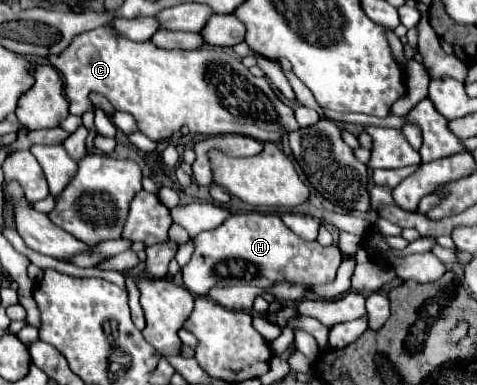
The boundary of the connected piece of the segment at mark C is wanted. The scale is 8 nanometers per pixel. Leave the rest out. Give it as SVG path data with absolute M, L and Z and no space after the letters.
M96 28L74 36L74 40L54 56L48 56L48 62L62 74L66 80L66 96L70 100L70 114L82 116L90 110L90 92L98 92L110 100L110 104L128 112L136 118L136 124L142 134L150 140L166 140L182 126L188 126L192 134L244 134L260 142L280 142L284 134L298 130L298 122L290 106L286 106L270 88L266 78L256 78L240 62L238 56L226 54L218 48L200 48L200 50L160 50L152 42L132 42L124 36L118 36L114 28Z

